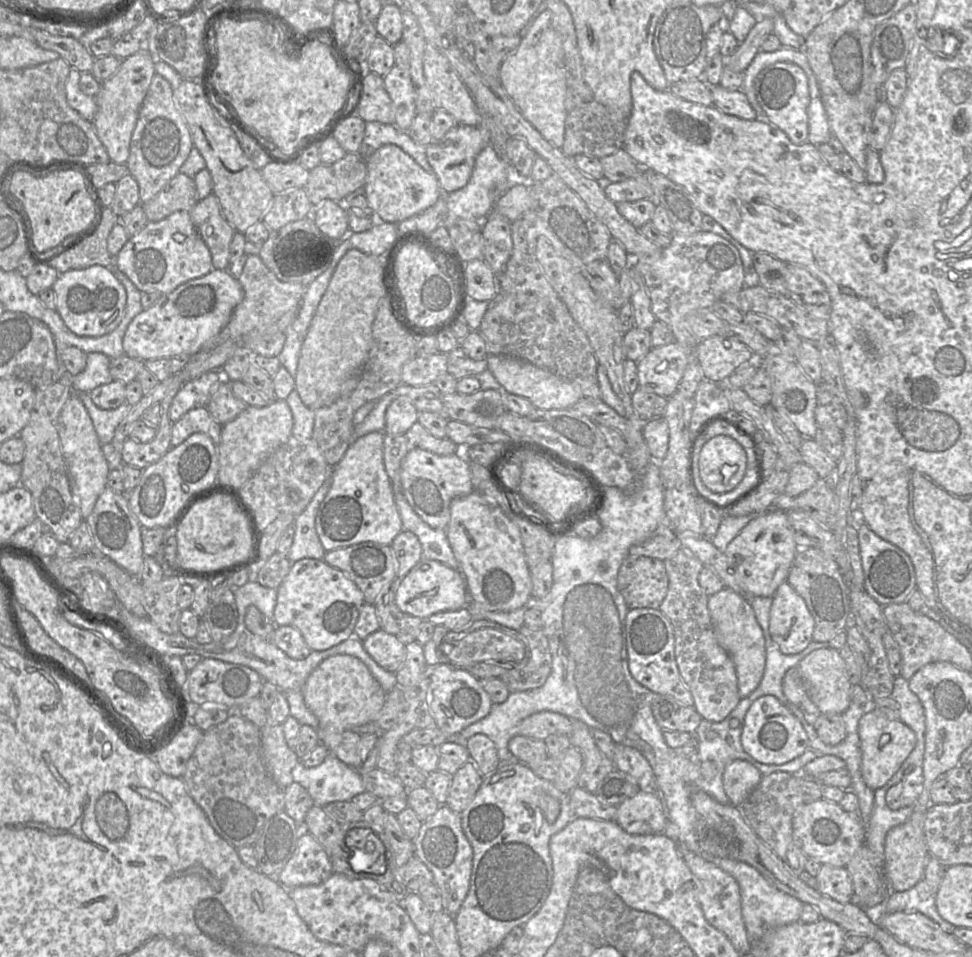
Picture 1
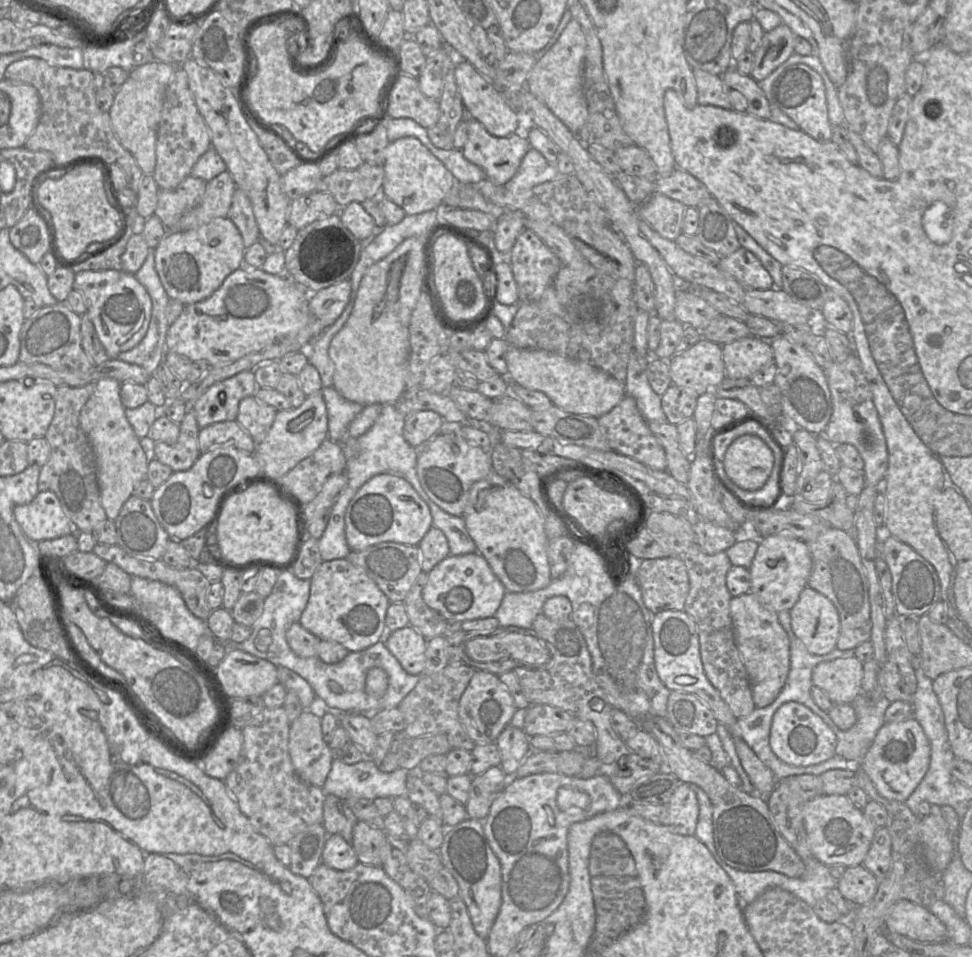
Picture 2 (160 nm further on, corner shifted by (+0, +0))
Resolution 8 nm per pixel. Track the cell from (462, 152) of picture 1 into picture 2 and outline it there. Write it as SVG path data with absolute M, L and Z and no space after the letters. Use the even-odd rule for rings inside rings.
M468 118L468 139L460 150L476 164L492 184L506 184L517 173L524 156L531 149L527 138L512 134L494 136L477 120Z

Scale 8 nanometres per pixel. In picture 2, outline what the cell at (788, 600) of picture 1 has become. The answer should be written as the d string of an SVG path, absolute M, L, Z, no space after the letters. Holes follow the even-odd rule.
M806 587L789 611L794 634L813 655L826 655L837 649L840 618L832 602Z

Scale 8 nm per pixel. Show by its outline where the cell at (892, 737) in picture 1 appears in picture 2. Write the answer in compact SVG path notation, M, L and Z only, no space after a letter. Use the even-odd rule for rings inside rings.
M917 720L884 723L859 761L859 768L870 777L881 796L906 803L928 771L930 754L929 740Z

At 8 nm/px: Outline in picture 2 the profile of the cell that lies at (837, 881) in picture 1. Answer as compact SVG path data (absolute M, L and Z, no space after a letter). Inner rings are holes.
M851 866L846 867L836 889L849 903L865 905L875 896L878 883L877 878L864 866Z

